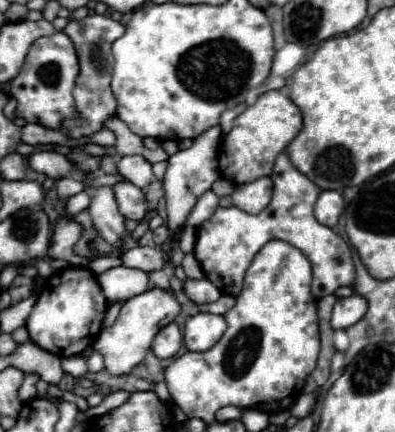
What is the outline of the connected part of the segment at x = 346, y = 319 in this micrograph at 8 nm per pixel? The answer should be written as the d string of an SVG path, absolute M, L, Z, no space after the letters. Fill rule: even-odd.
M353 293L345 299L337 299L337 303L333 307L331 325L333 325L333 329L347 329L347 327L355 325L365 313L367 313L365 297L361 297L359 293Z

